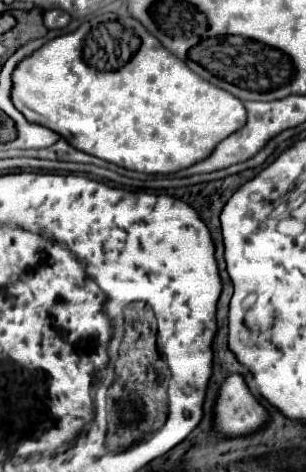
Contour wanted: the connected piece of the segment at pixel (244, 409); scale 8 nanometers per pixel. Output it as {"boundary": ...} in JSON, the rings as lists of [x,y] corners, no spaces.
{"boundary":[[[229,375],[221,385],[215,415],[215,427],[229,437],[257,431],[267,421],[267,411],[251,395],[241,375]]]}

